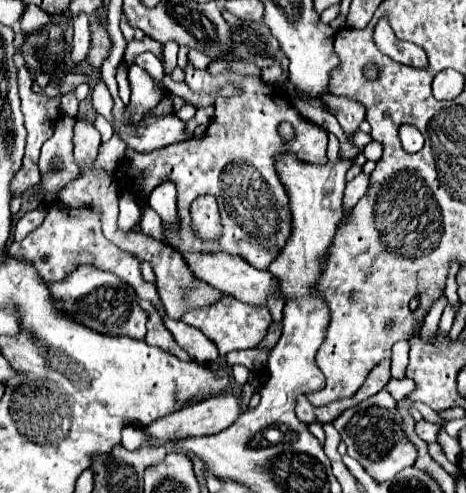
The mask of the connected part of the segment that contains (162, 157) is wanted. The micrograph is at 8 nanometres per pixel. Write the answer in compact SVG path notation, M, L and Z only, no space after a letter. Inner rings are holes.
M192 63L186 65L184 69L184 81L190 85L190 89L194 91L220 91L224 83L238 83L242 85L242 95L236 97L218 97L214 103L214 119L210 121L204 137L200 139L190 139L182 145L172 145L172 147L160 147L156 151L150 153L138 153L138 151L130 151L130 147L126 147L126 159L118 165L116 178L119 185L128 193L132 193L134 201L140 205L146 205L152 189L162 183L164 179L172 181L178 189L178 213L182 217L182 225L176 233L170 233L170 245L176 247L180 253L186 251L206 251L206 253L230 253L230 255L240 255L244 257L250 265L260 267L260 269L268 269L268 265L276 259L278 251L284 247L288 235L290 235L290 207L288 207L288 195L278 179L278 173L274 169L274 153L280 151L292 151L298 157L310 161L310 163L326 163L326 147L328 147L328 133L326 129L310 123L308 119L304 119L298 109L294 109L292 101L288 97L276 95L274 87L264 83L260 77L248 77L248 75L240 75L234 71L224 71L224 75L210 75L208 69L196 69L192 67ZM282 121L288 121L294 127L294 139L292 141L284 141L278 133L278 125ZM200 195L216 195L220 209L222 209L222 221L224 221L224 237L216 239L216 241L204 241L198 238L190 223L190 203L200 197Z

